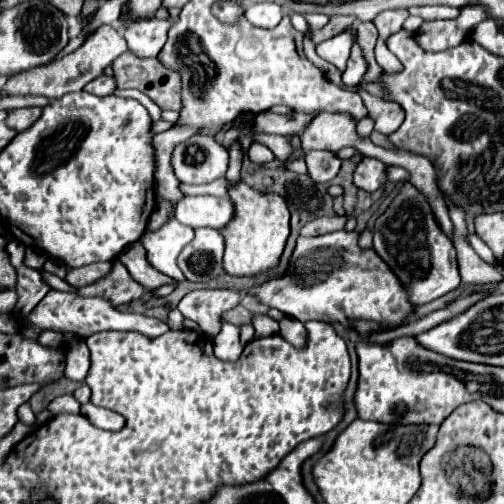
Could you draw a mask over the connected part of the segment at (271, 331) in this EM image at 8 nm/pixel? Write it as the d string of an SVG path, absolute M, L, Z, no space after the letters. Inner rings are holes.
M254 315L254 329L256 329L256 337L264 337L264 335L276 335L280 331L278 321L270 319L268 315Z

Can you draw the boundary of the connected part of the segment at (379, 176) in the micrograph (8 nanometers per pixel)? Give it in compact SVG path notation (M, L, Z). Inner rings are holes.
M364 157L358 163L358 167L354 171L356 187L360 187L364 191L376 191L384 185L384 181L386 181L386 165L382 161L372 159L372 157L370 159Z

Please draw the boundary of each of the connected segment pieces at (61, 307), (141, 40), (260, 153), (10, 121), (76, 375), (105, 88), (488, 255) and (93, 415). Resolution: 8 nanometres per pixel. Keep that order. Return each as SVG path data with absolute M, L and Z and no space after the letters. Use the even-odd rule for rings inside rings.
M50 289L46 297L36 305L36 309L30 313L30 323L30 327L22 329L26 337L36 337L44 329L74 331L84 339L98 331L138 331L150 337L158 337L170 329L165 321L143 314L122 312L102 297L80 297L78 293L64 293L56 289Z
M138 19L138 23L128 23L122 31L128 49L136 53L138 57L158 57L166 43L168 27L172 25L172 19Z
M252 143L250 149L248 149L248 155L250 155L250 159L254 163L260 163L260 165L264 165L264 163L274 159L274 153L266 145L262 145L262 143Z
M30 107L30 109L14 109L10 111L8 119L6 119L6 125L10 129L16 129L16 131L26 131L32 123L36 123L36 119L40 117L42 109L40 107Z
M84 339L70 341L68 355L66 355L66 377L84 383L88 371L90 371L90 355L88 355L86 341Z
M98 77L98 79L94 79L94 81L90 81L86 87L84 87L84 91L88 91L88 93L96 93L96 95L108 95L108 93L112 93L116 89L116 81L112 79L112 77Z
M470 235L468 241L470 241L470 245L474 247L474 251L476 251L486 263L494 263L494 261L496 261L496 259L494 259L494 253L488 249L488 245L486 245L478 235Z
M91 402L81 405L80 413L92 421L92 425L104 430L120 431L124 427L124 417L116 411L96 407Z

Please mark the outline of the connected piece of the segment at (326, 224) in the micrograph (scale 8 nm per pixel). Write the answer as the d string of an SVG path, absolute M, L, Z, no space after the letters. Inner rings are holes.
M332 215L332 217L320 217L320 219L314 219L310 221L308 225L302 227L302 235L304 237L310 237L310 235L324 235L324 233L332 233L332 231L338 231L338 229L344 229L348 223L348 217L346 215Z

